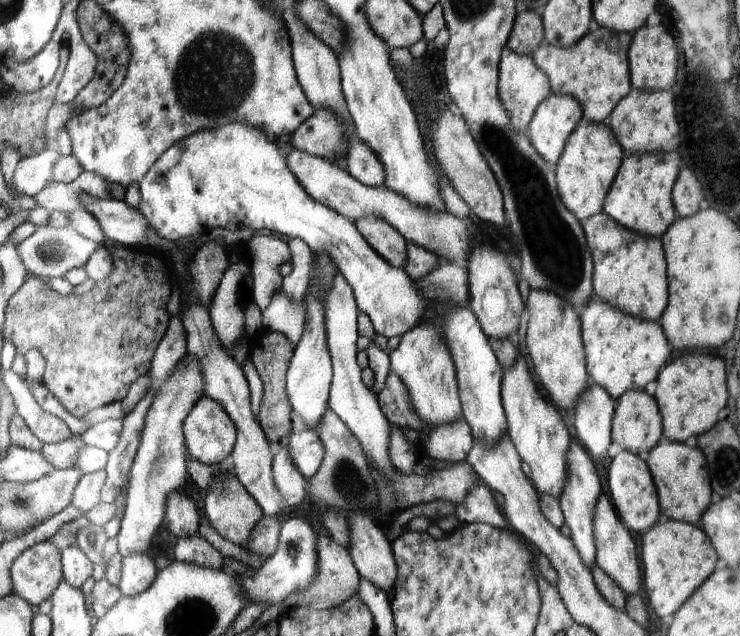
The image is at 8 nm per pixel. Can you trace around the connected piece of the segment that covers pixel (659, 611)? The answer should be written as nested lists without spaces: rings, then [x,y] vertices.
[[[662,515],[642,538],[644,584],[656,614],[660,618],[674,614],[714,572],[717,561],[717,552],[700,525],[675,521]]]

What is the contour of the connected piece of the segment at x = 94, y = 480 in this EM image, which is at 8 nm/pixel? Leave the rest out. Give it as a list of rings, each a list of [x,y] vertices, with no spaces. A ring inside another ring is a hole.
[[[105,469],[83,475],[72,492],[69,505],[76,508],[80,514],[86,514],[91,508],[98,506],[102,502],[102,488],[104,488],[106,475]]]

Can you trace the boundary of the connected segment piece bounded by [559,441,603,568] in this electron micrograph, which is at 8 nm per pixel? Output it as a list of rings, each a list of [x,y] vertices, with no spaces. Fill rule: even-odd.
[[[576,441],[570,442],[568,448],[568,476],[566,476],[566,484],[560,492],[559,502],[563,512],[564,524],[570,530],[570,539],[576,546],[576,552],[580,556],[582,562],[590,568],[596,558],[596,541],[594,538],[594,510],[596,504],[603,494],[594,464],[590,460],[590,454],[583,448],[581,443]]]

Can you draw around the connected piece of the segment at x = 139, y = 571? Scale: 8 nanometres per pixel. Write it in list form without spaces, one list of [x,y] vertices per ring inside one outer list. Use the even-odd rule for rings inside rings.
[[[147,555],[122,559],[121,579],[117,586],[122,595],[130,598],[146,592],[158,576],[155,560]]]

